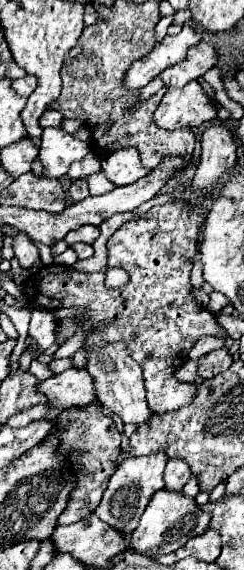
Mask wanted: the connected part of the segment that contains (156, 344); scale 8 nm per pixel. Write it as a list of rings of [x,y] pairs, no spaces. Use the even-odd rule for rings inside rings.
[[[171,201],[151,207],[145,217],[123,223],[107,241],[107,267],[123,267],[129,273],[125,287],[105,287],[105,271],[81,273],[73,267],[57,265],[43,267],[25,281],[33,307],[89,307],[89,321],[85,325],[97,325],[101,331],[87,337],[85,345],[105,345],[107,341],[127,343],[131,357],[143,367],[147,399],[155,413],[175,411],[193,401],[197,387],[179,383],[173,375],[187,361],[195,341],[201,335],[225,339],[215,315],[195,301],[189,283],[189,271],[197,253],[197,229],[205,215],[203,205],[187,209],[183,201]]]

